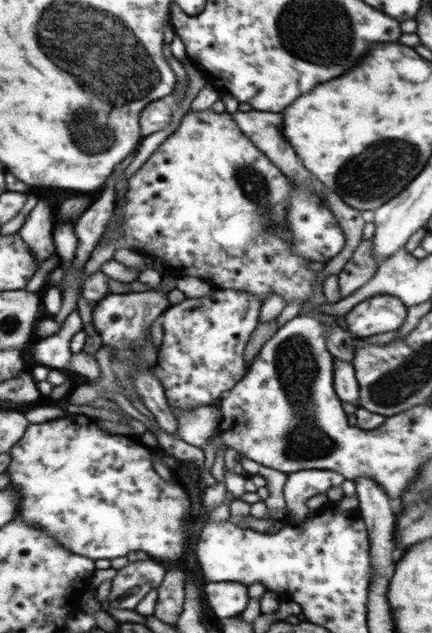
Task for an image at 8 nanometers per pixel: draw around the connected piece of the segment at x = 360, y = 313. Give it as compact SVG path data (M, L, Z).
M376 294L352 307L344 316L348 332L357 339L400 330L406 321L408 307L394 295Z

